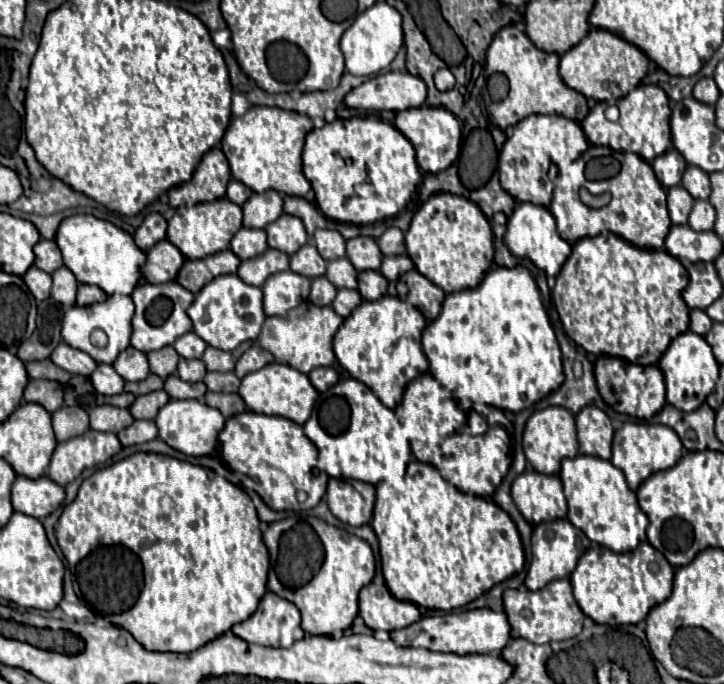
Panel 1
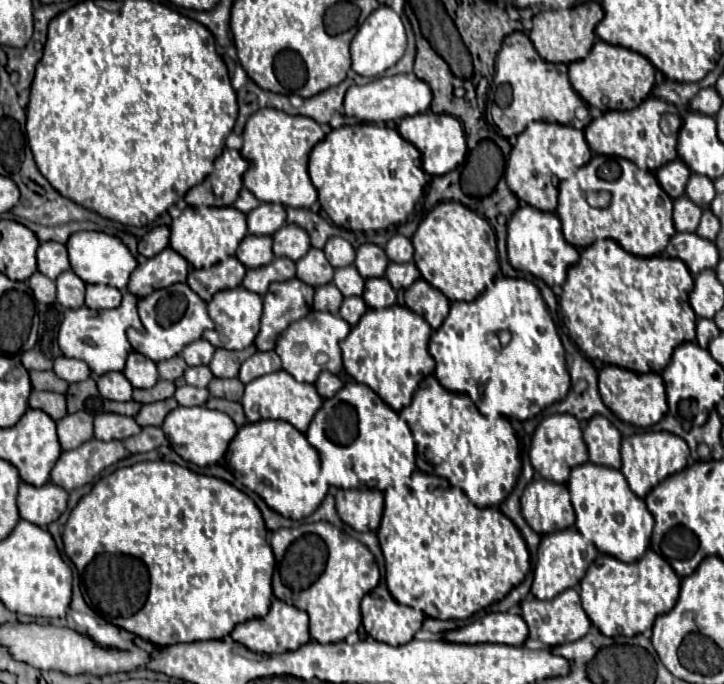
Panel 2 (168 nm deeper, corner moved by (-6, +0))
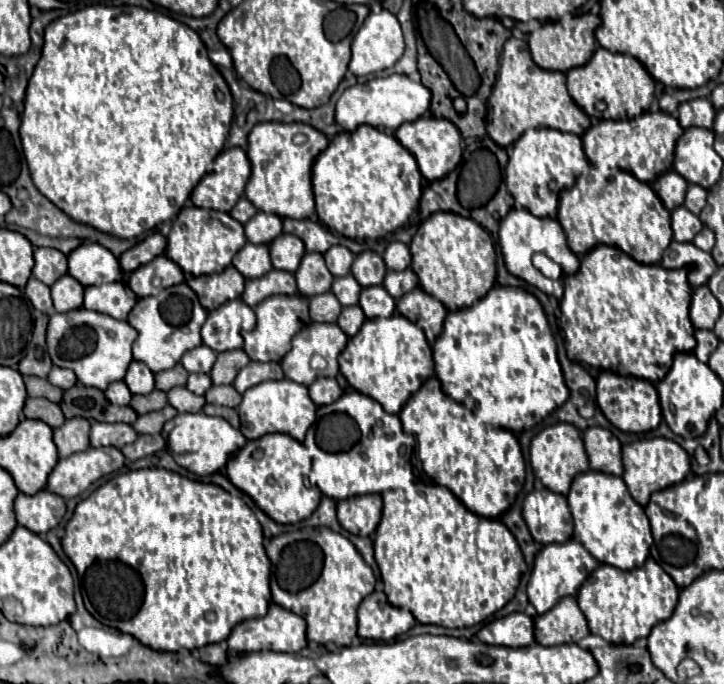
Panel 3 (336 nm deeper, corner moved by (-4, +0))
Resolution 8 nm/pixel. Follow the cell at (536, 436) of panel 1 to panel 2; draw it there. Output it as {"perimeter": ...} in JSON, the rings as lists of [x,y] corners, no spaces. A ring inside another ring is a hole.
{"perimeter":[[[549,415],[545,417],[535,433],[533,433],[533,441],[531,441],[531,465],[533,469],[547,481],[553,483],[567,483],[569,481],[569,473],[573,467],[583,465],[589,461],[587,455],[587,445],[583,441],[583,433],[581,433],[581,423],[573,417],[573,415]]]}

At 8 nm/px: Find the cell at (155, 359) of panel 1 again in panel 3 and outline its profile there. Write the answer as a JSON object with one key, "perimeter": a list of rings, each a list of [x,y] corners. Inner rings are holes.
{"perimeter":[[[179,363],[179,365],[163,371],[163,373],[157,373],[157,375],[155,375],[155,387],[161,389],[161,391],[169,391],[169,389],[173,389],[173,387],[177,387],[177,385],[185,385],[185,383],[187,383],[187,375],[189,375],[189,373],[187,373],[187,371],[183,369],[183,365]]]}

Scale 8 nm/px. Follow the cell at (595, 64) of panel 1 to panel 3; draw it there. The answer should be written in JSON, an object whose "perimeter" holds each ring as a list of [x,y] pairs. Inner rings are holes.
{"perimeter":[[[599,47],[587,65],[575,67],[567,71],[567,89],[573,101],[589,115],[597,119],[633,119],[649,109],[655,97],[655,81],[647,73],[647,69],[631,55],[613,53]],[[597,101],[605,101],[607,109],[599,113],[595,109]]]}

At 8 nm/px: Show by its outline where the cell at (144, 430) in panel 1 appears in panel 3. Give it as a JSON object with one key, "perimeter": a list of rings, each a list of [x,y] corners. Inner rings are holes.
{"perimeter":[[[157,433],[157,435],[139,435],[135,443],[131,445],[125,445],[121,451],[123,455],[129,459],[129,461],[137,461],[145,455],[151,455],[151,453],[157,453],[165,447],[165,439]]]}

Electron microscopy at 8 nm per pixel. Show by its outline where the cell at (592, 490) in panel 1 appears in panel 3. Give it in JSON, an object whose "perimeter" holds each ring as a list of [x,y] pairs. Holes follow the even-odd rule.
{"perimeter":[[[585,471],[573,479],[571,491],[567,495],[569,511],[573,513],[573,537],[579,541],[597,561],[615,565],[619,569],[633,569],[643,565],[650,556],[651,529],[643,507],[631,497],[627,485],[621,477]]]}

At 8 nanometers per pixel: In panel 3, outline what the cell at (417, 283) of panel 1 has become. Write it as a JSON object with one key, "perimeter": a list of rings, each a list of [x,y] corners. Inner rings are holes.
{"perimeter":[[[415,287],[411,293],[405,293],[397,301],[397,311],[409,321],[417,323],[423,329],[429,343],[433,343],[439,337],[443,329],[443,319],[447,315],[445,305],[439,299],[425,293],[421,287]]]}

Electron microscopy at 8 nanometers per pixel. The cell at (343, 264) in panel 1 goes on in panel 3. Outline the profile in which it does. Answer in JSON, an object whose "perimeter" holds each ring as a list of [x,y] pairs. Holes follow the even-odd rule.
{"perimeter":[[[343,275],[343,277],[335,277],[331,291],[337,295],[337,299],[341,301],[343,307],[349,307],[349,305],[357,305],[361,285],[355,281],[355,277]]]}

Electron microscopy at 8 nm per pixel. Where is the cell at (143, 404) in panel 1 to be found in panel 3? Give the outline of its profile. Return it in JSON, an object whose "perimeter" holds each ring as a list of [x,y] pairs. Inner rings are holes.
{"perimeter":[[[165,405],[161,411],[155,411],[155,413],[145,413],[145,415],[139,415],[137,421],[133,423],[133,429],[137,433],[161,433],[165,421],[169,421],[171,417],[177,415],[177,409],[171,407],[171,405]]]}

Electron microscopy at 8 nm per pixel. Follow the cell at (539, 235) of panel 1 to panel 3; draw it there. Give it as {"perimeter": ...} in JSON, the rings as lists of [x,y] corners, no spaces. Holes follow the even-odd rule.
{"perimeter":[[[511,209],[499,223],[499,245],[501,245],[501,251],[503,251],[503,257],[505,257],[505,265],[509,269],[509,273],[513,273],[515,277],[527,281],[529,285],[535,285],[539,287],[541,291],[545,291],[547,295],[555,295],[555,297],[561,297],[563,293],[563,285],[561,281],[553,281],[553,279],[547,279],[539,269],[533,267],[531,263],[531,257],[533,253],[541,251],[549,257],[553,257],[553,261],[557,261],[563,269],[579,269],[579,261],[577,257],[573,255],[573,251],[569,249],[567,241],[565,241],[565,233],[559,225],[559,221],[551,219],[551,217],[535,217],[531,215],[527,209]]]}

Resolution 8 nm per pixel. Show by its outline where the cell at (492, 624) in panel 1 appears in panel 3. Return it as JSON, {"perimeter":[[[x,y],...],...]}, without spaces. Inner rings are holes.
{"perimeter":[[[511,613],[507,617],[493,619],[479,629],[477,639],[487,645],[503,645],[503,647],[531,645],[535,641],[533,619],[525,613]]]}

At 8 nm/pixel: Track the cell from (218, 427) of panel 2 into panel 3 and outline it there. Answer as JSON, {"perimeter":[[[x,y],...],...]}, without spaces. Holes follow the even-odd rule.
{"perimeter":[[[203,411],[201,413],[177,413],[167,425],[163,427],[161,435],[167,441],[167,447],[171,449],[171,457],[185,467],[187,471],[195,475],[211,475],[217,471],[223,471],[229,457],[241,449],[247,439],[239,429],[229,425],[223,417],[209,417]]]}

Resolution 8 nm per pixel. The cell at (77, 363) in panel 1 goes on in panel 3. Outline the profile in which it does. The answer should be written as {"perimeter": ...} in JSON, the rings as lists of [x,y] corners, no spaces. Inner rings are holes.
{"perimeter":[[[53,367],[47,379],[61,389],[69,389],[77,383],[77,377],[75,377],[75,373],[71,373],[71,369],[59,369],[59,367]]]}

